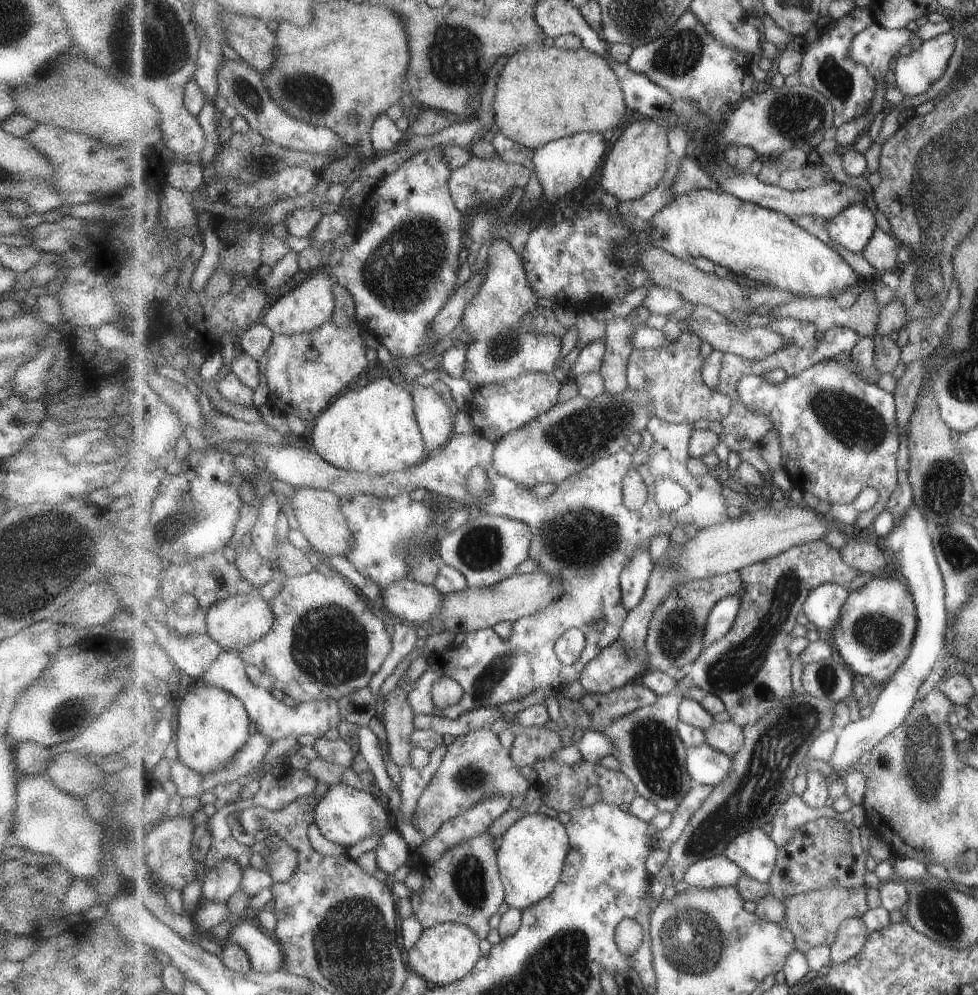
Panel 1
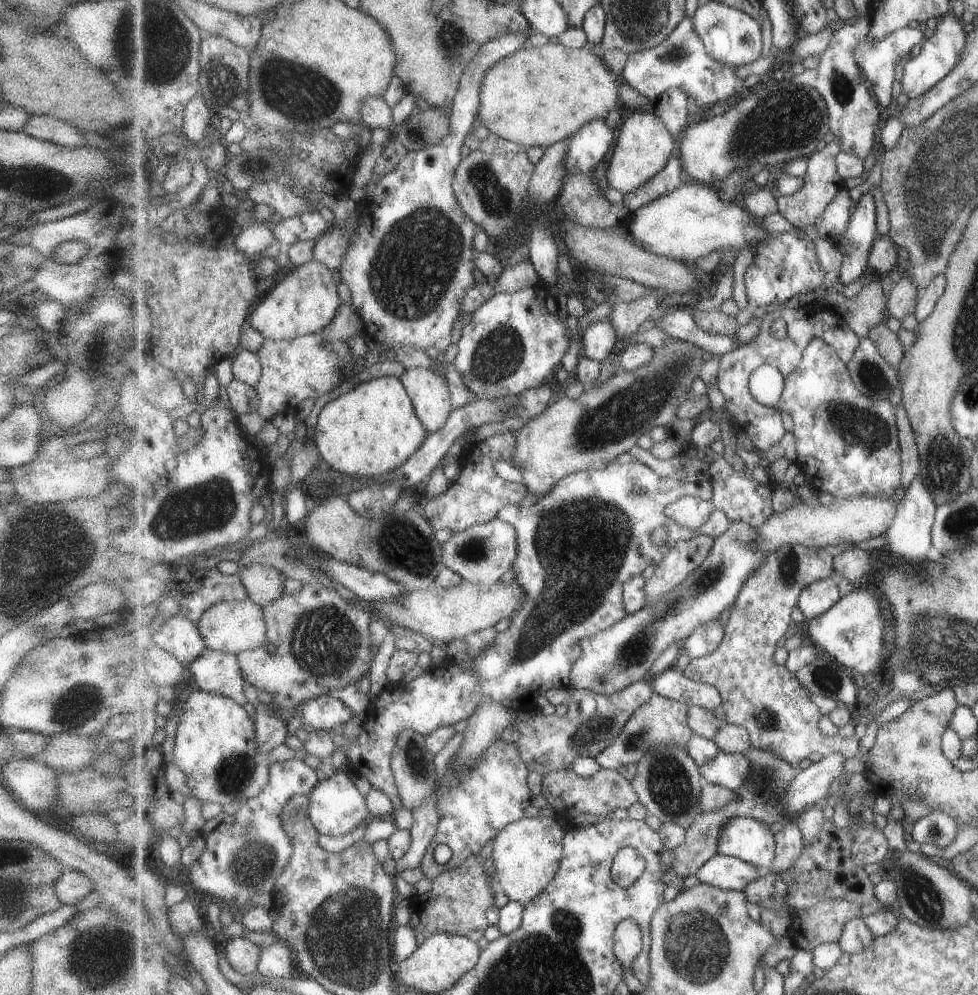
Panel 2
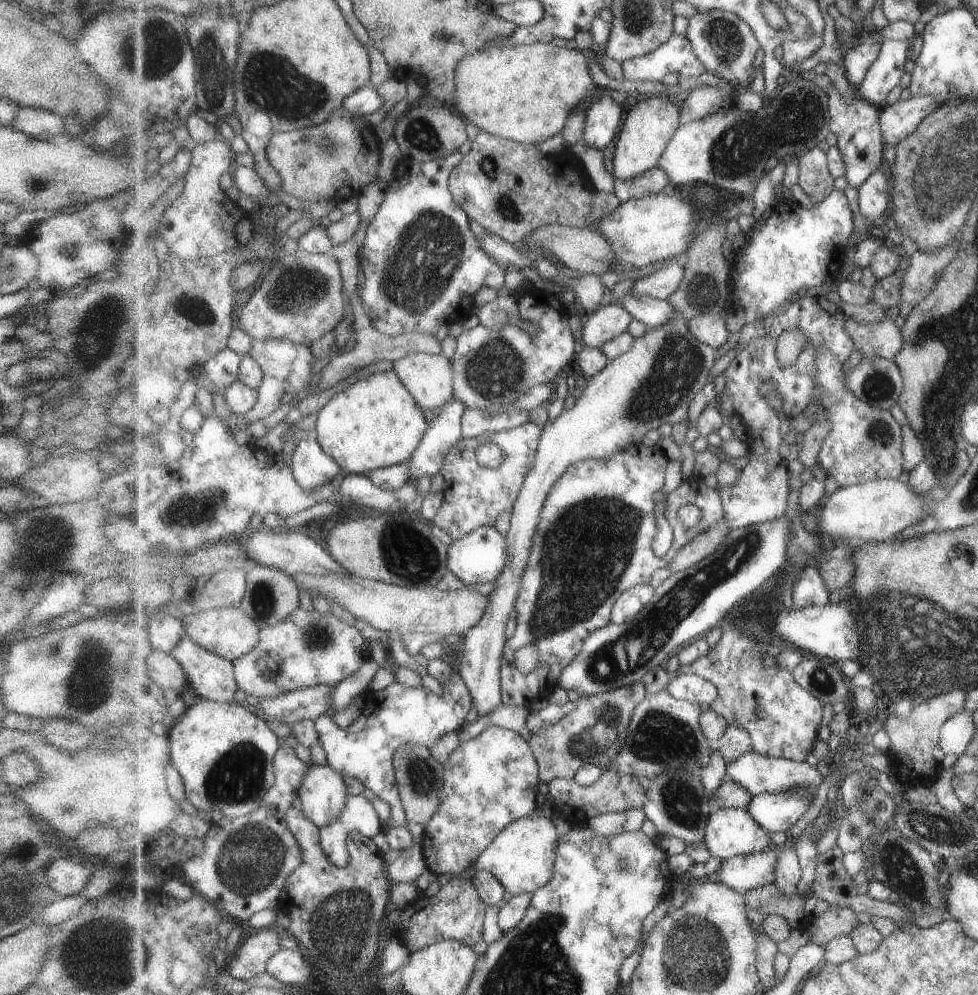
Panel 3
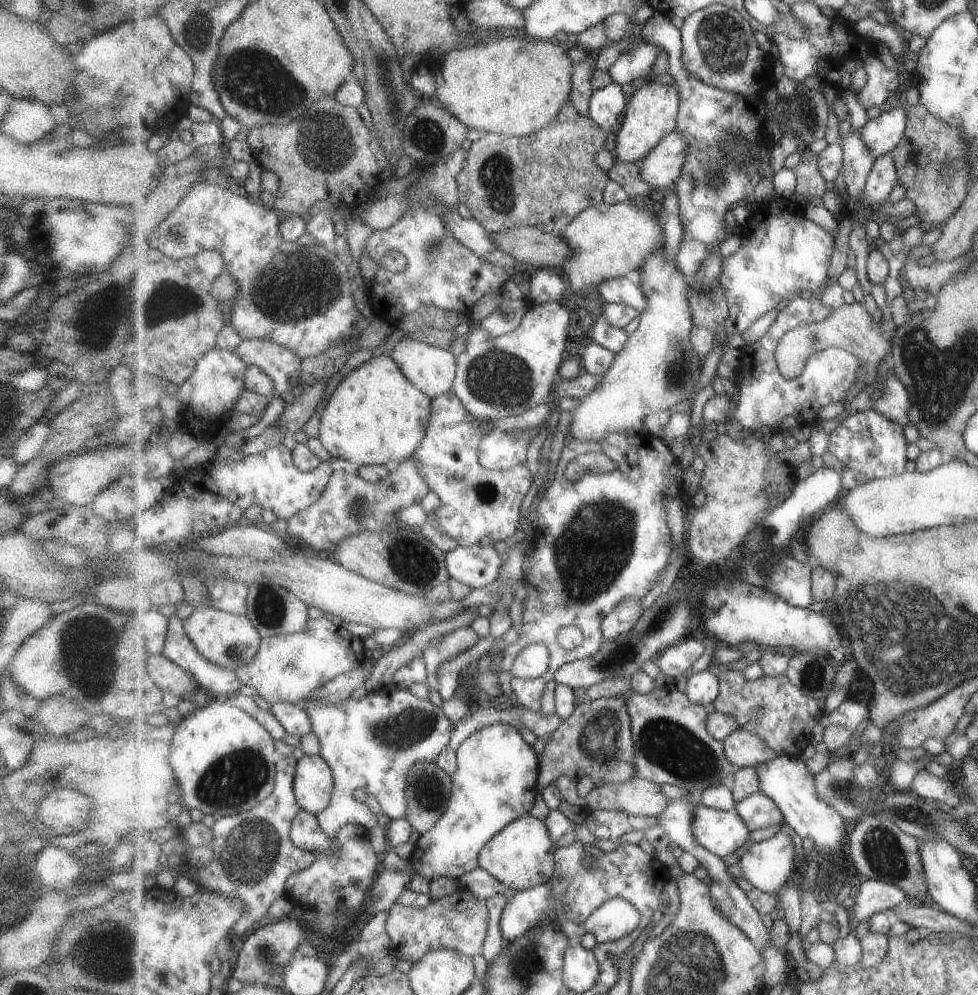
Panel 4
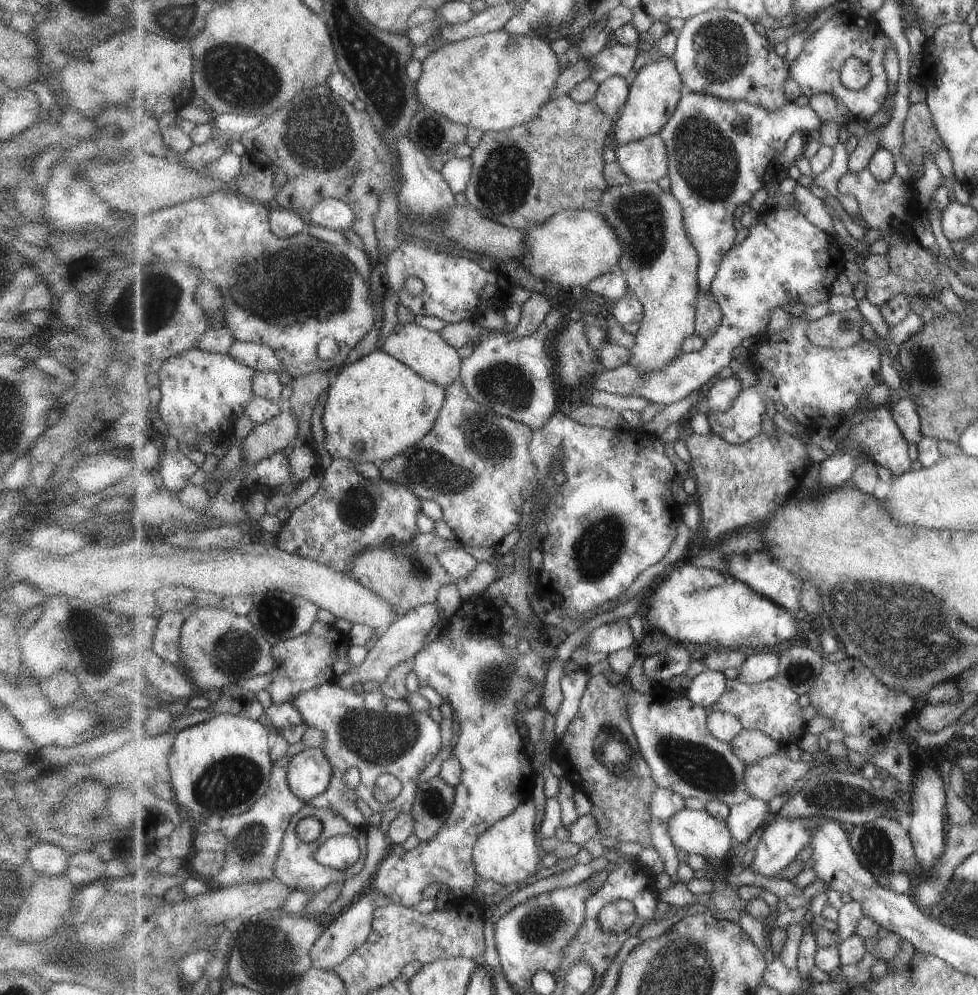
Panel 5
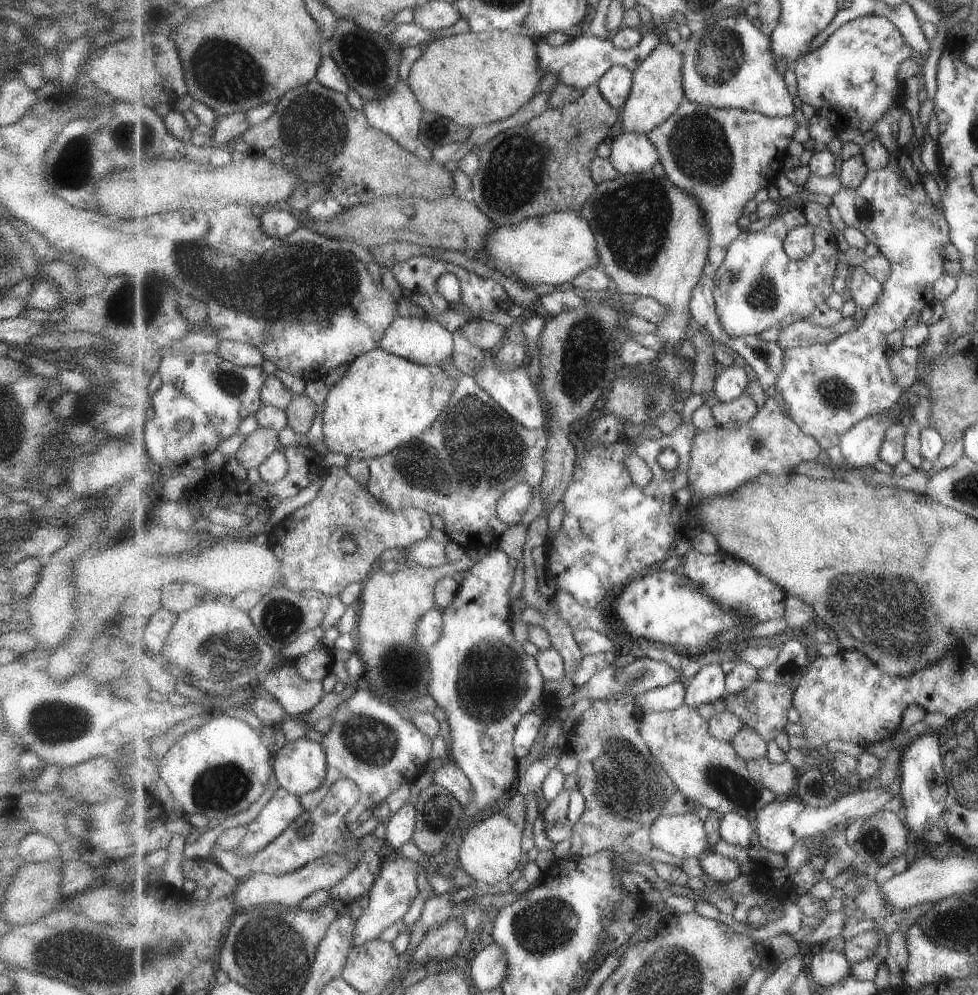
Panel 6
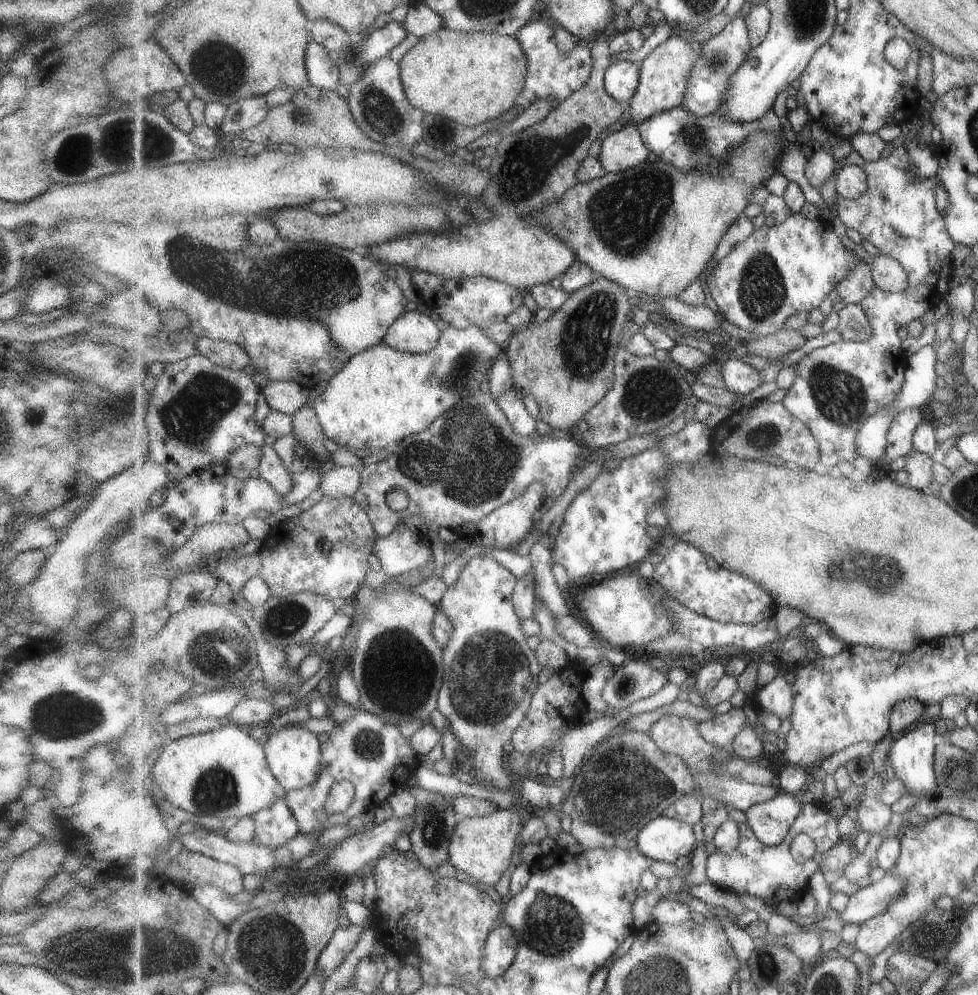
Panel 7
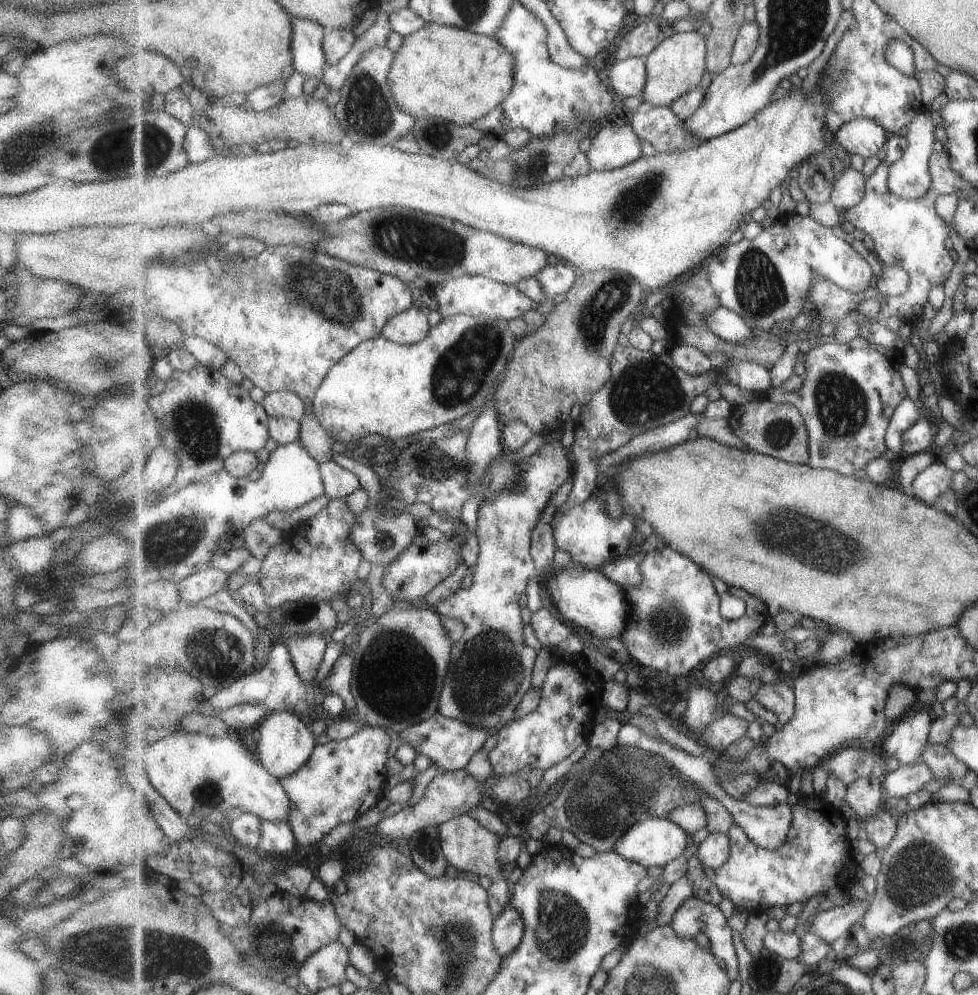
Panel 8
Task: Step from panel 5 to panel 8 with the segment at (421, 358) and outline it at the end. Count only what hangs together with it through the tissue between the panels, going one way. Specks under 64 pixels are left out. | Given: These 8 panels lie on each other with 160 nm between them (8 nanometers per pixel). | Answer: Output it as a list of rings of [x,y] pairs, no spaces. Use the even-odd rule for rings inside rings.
[[[412,306],[387,322],[382,336],[402,345],[410,345],[422,341],[431,329],[427,314]]]

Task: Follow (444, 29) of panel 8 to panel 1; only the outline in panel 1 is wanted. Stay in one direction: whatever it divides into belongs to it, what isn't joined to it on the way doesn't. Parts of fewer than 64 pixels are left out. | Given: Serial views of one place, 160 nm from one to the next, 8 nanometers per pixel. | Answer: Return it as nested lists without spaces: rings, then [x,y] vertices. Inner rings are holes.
[[[527,48],[508,60],[496,84],[495,131],[530,150],[583,132],[602,134],[621,124],[627,114],[618,75],[602,55],[587,48]]]

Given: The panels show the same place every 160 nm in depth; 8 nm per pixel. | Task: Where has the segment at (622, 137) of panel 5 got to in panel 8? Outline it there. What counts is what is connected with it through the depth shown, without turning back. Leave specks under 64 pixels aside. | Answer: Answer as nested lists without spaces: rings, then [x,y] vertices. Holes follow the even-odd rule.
[[[695,30],[681,31],[667,37],[646,58],[648,79],[640,94],[643,106],[669,107],[679,97],[696,89],[705,76],[707,55],[707,41]]]

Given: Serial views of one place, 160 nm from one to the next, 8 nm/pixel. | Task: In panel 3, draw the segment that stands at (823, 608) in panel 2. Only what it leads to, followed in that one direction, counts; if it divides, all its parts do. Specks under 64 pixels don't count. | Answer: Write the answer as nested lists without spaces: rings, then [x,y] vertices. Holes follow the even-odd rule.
[[[809,565],[792,590],[793,606],[826,605],[829,602],[830,590],[821,576],[819,567]]]

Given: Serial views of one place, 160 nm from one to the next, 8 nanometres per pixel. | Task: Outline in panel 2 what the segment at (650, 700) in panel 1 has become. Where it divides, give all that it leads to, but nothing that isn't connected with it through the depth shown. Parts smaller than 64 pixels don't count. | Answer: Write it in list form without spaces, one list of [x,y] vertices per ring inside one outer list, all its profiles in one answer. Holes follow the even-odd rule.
[[[639,680],[613,695],[599,694],[586,689],[570,691],[569,710],[564,716],[537,713],[530,720],[517,718],[511,726],[520,732],[515,746],[531,772],[545,776],[553,770],[571,769],[577,756],[595,757],[603,752],[623,730],[631,716],[654,696],[651,683]]]

